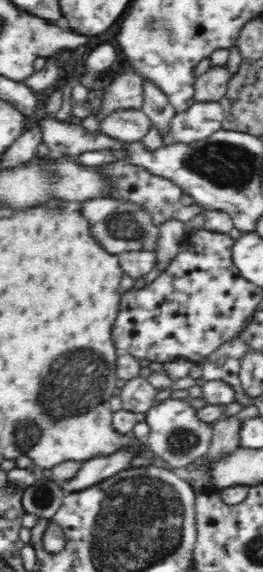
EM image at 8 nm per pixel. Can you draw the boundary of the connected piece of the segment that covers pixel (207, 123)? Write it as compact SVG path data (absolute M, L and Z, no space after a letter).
M198 102L191 104L187 112L178 113L170 120L168 132L162 135L164 145L180 141L196 143L214 132L221 130L223 115L226 113L219 102Z

